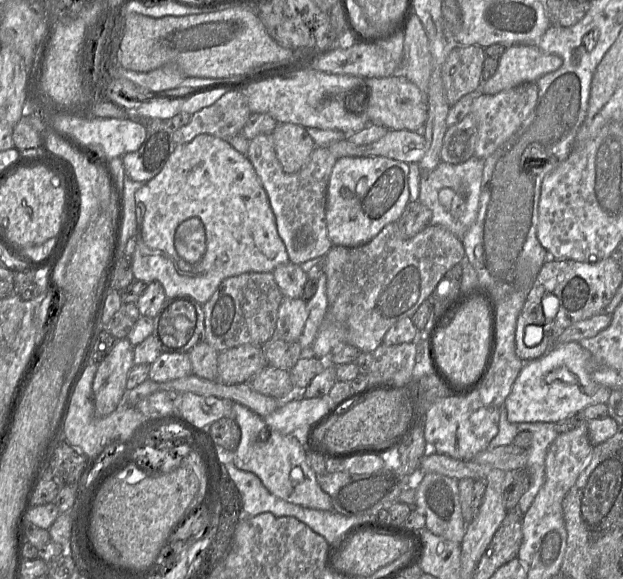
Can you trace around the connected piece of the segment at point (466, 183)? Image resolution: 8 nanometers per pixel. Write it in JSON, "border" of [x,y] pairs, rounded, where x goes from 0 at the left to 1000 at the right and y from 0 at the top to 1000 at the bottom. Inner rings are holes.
{"border":[[[759,268],[750,278],[737,283],[721,283],[708,278],[685,302],[677,304],[676,295],[671,345],[693,366],[690,387],[716,394],[742,416],[743,408],[754,396],[766,375],[775,294],[777,276]],[[709,326],[726,326],[730,332],[722,354],[711,354],[705,345],[705,333]]]}

